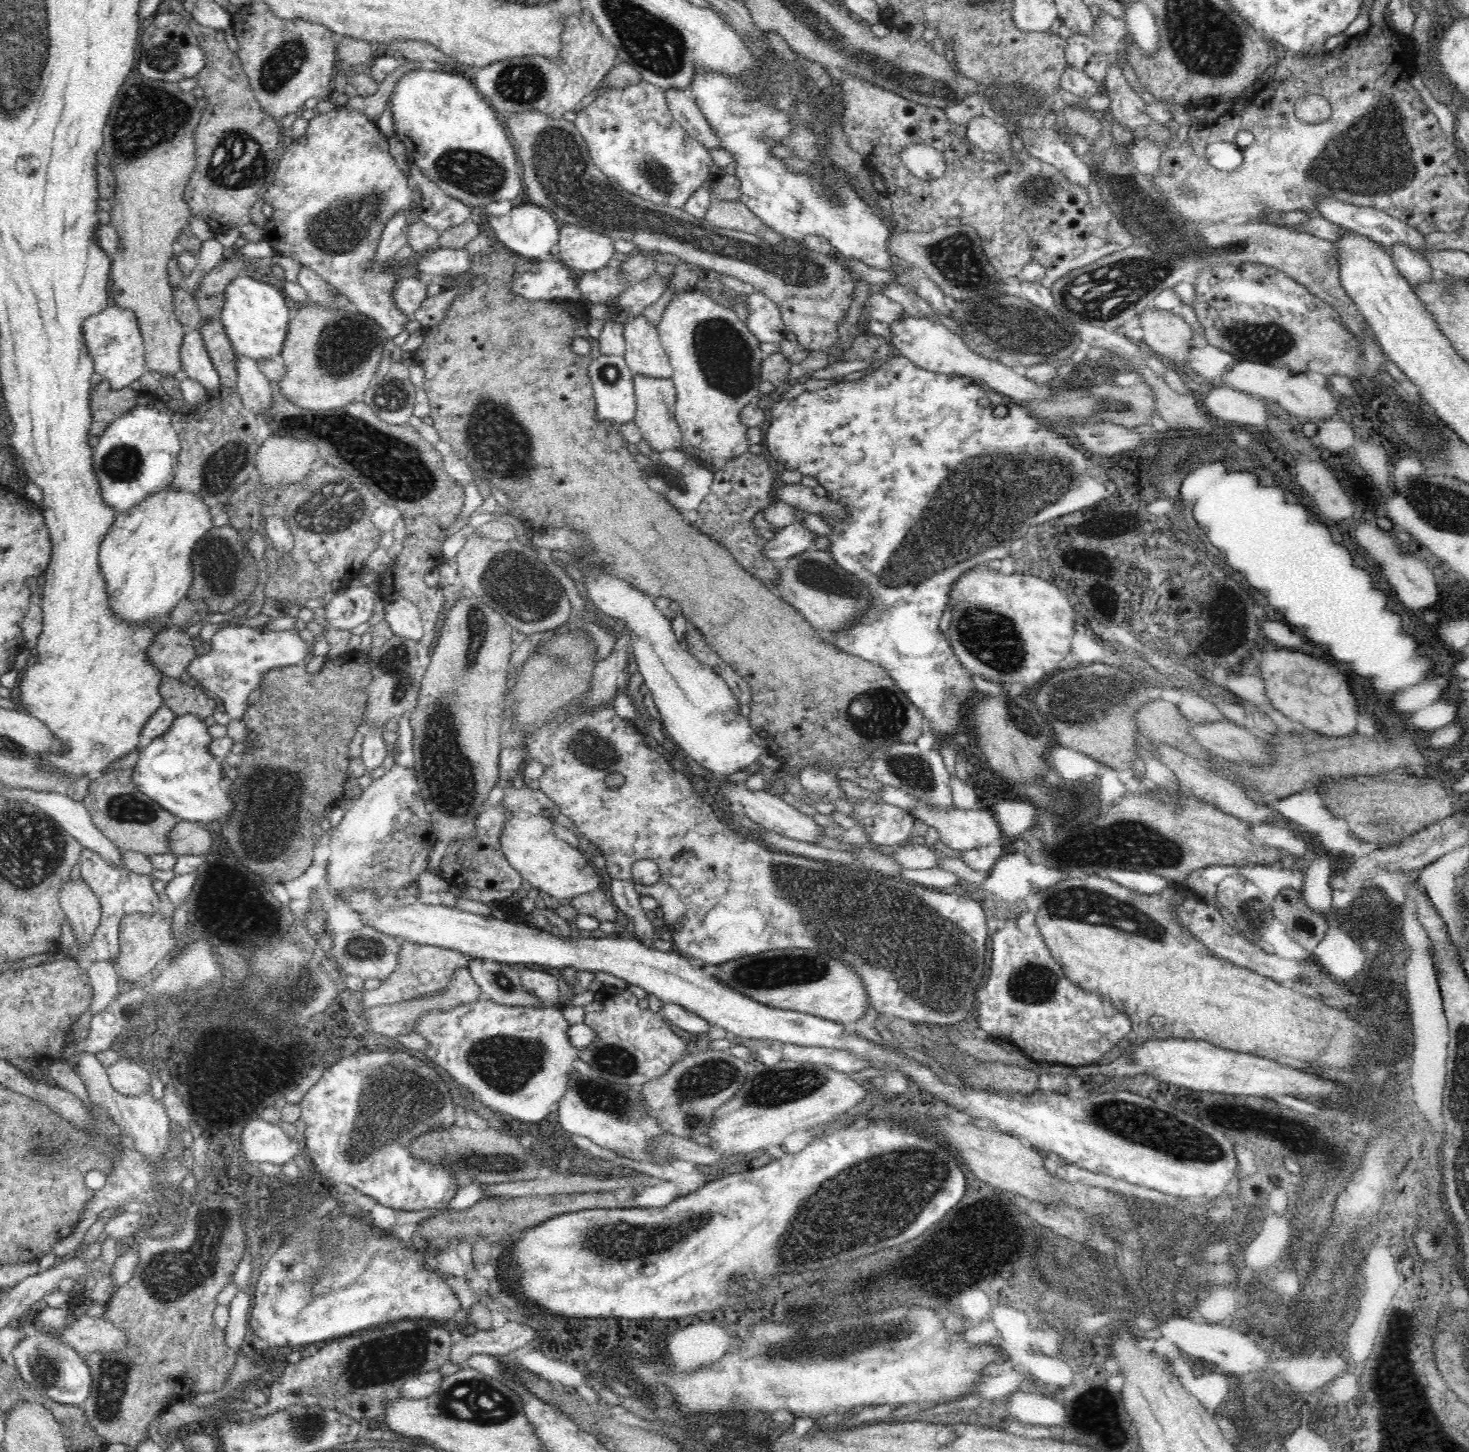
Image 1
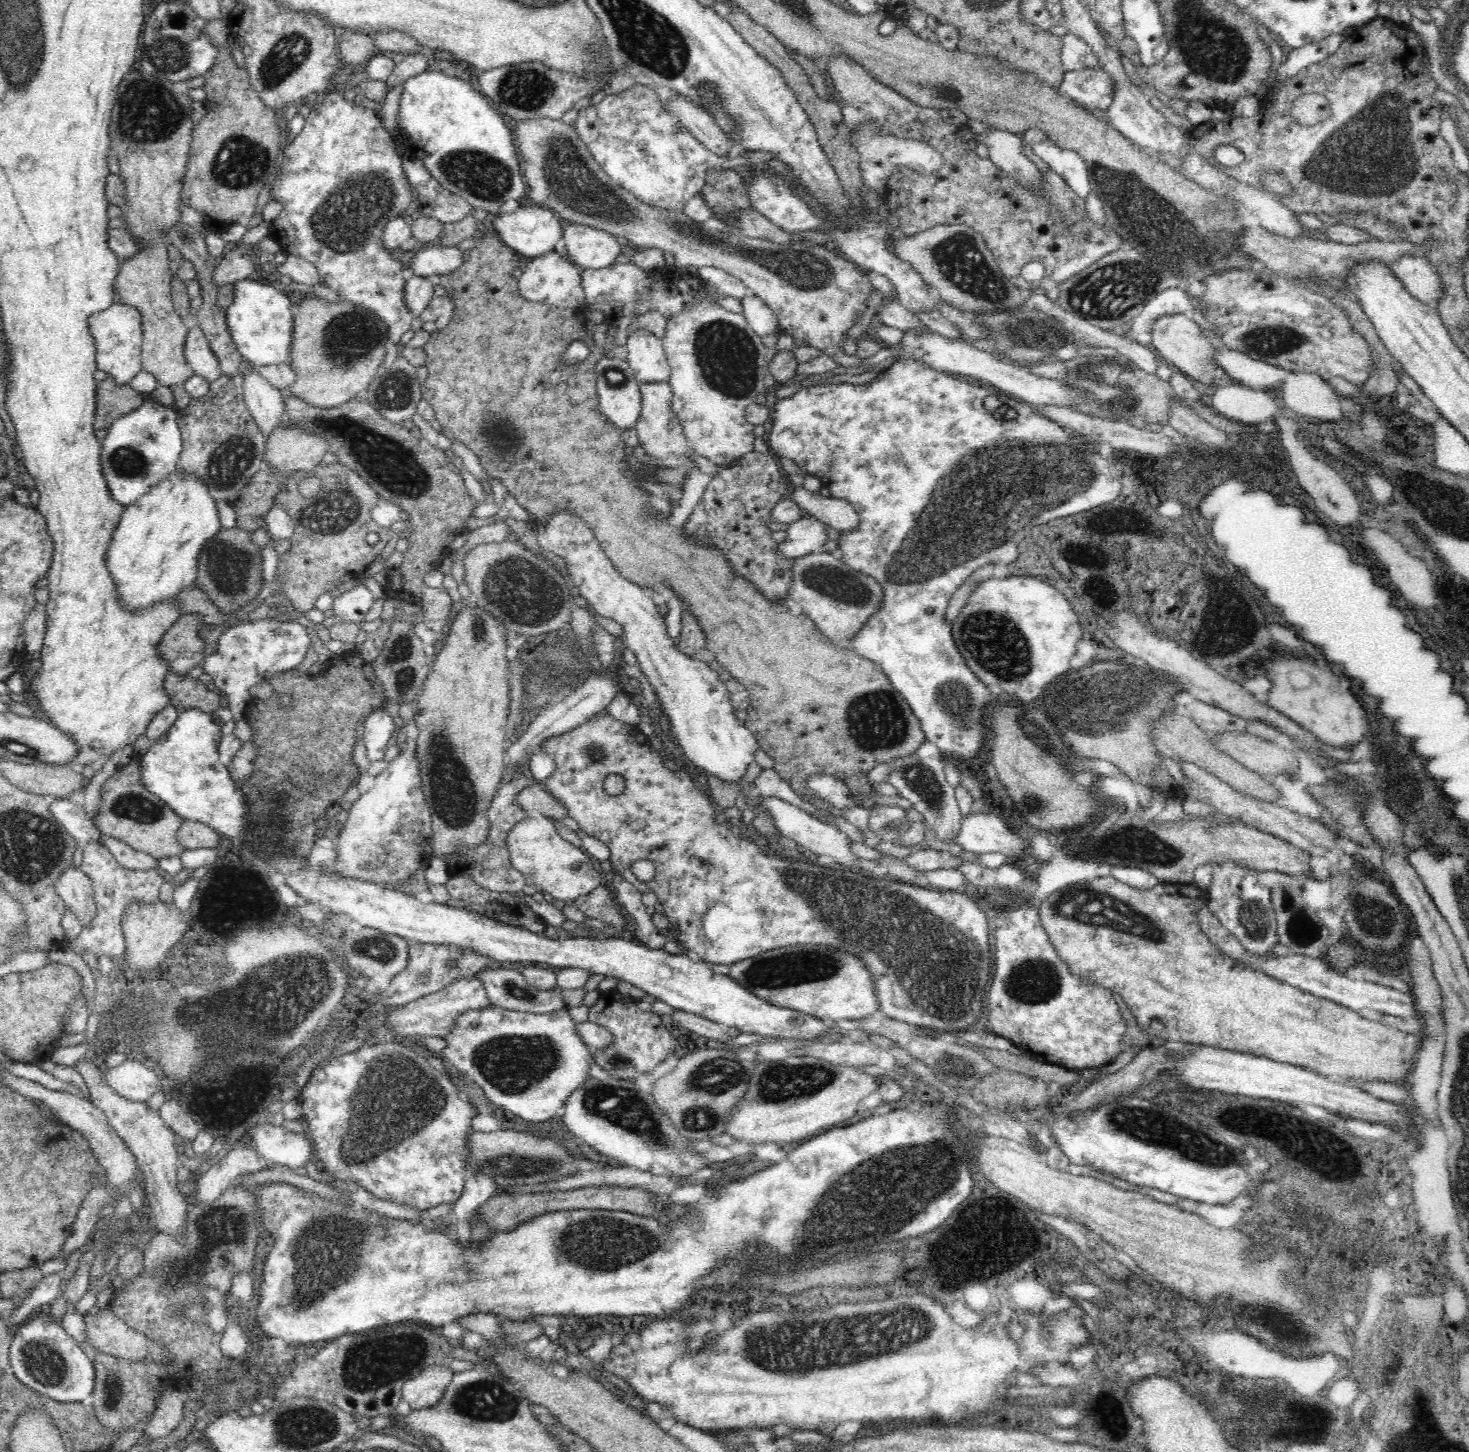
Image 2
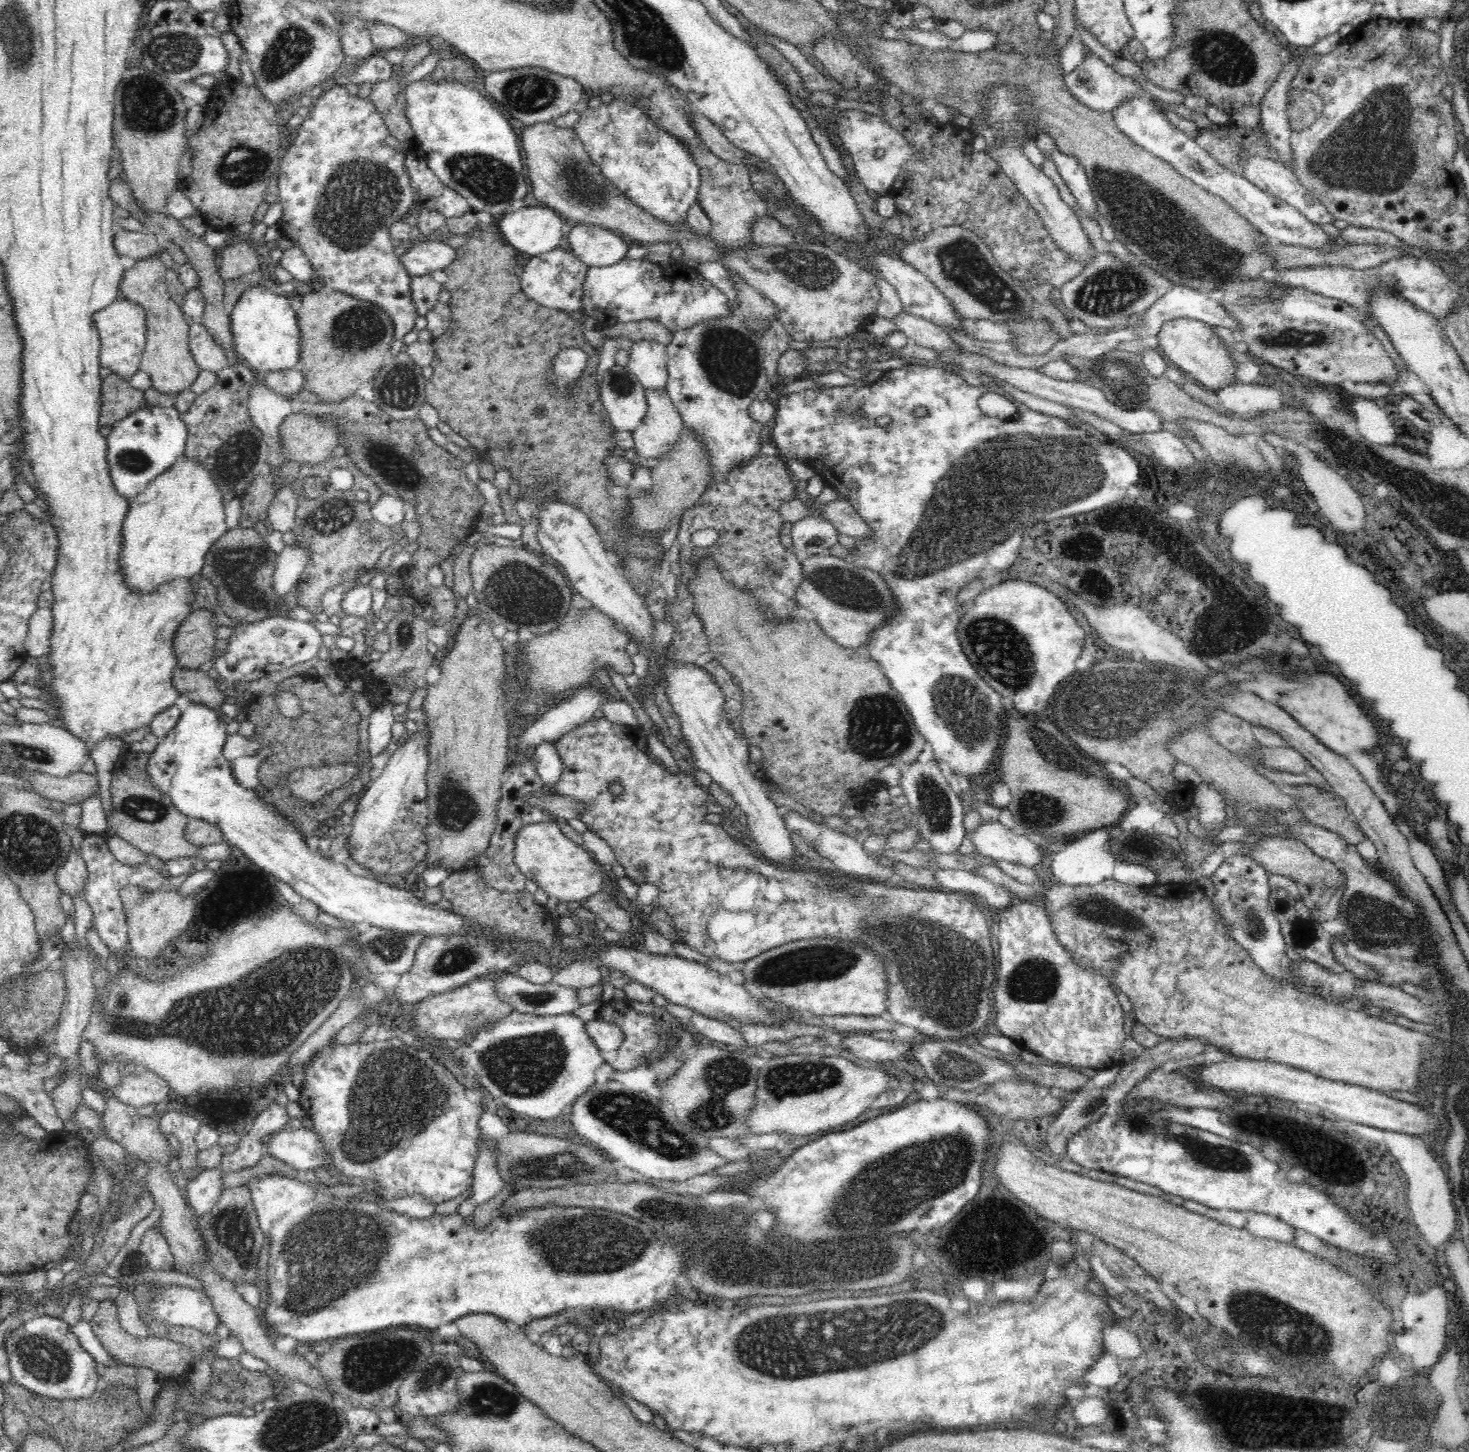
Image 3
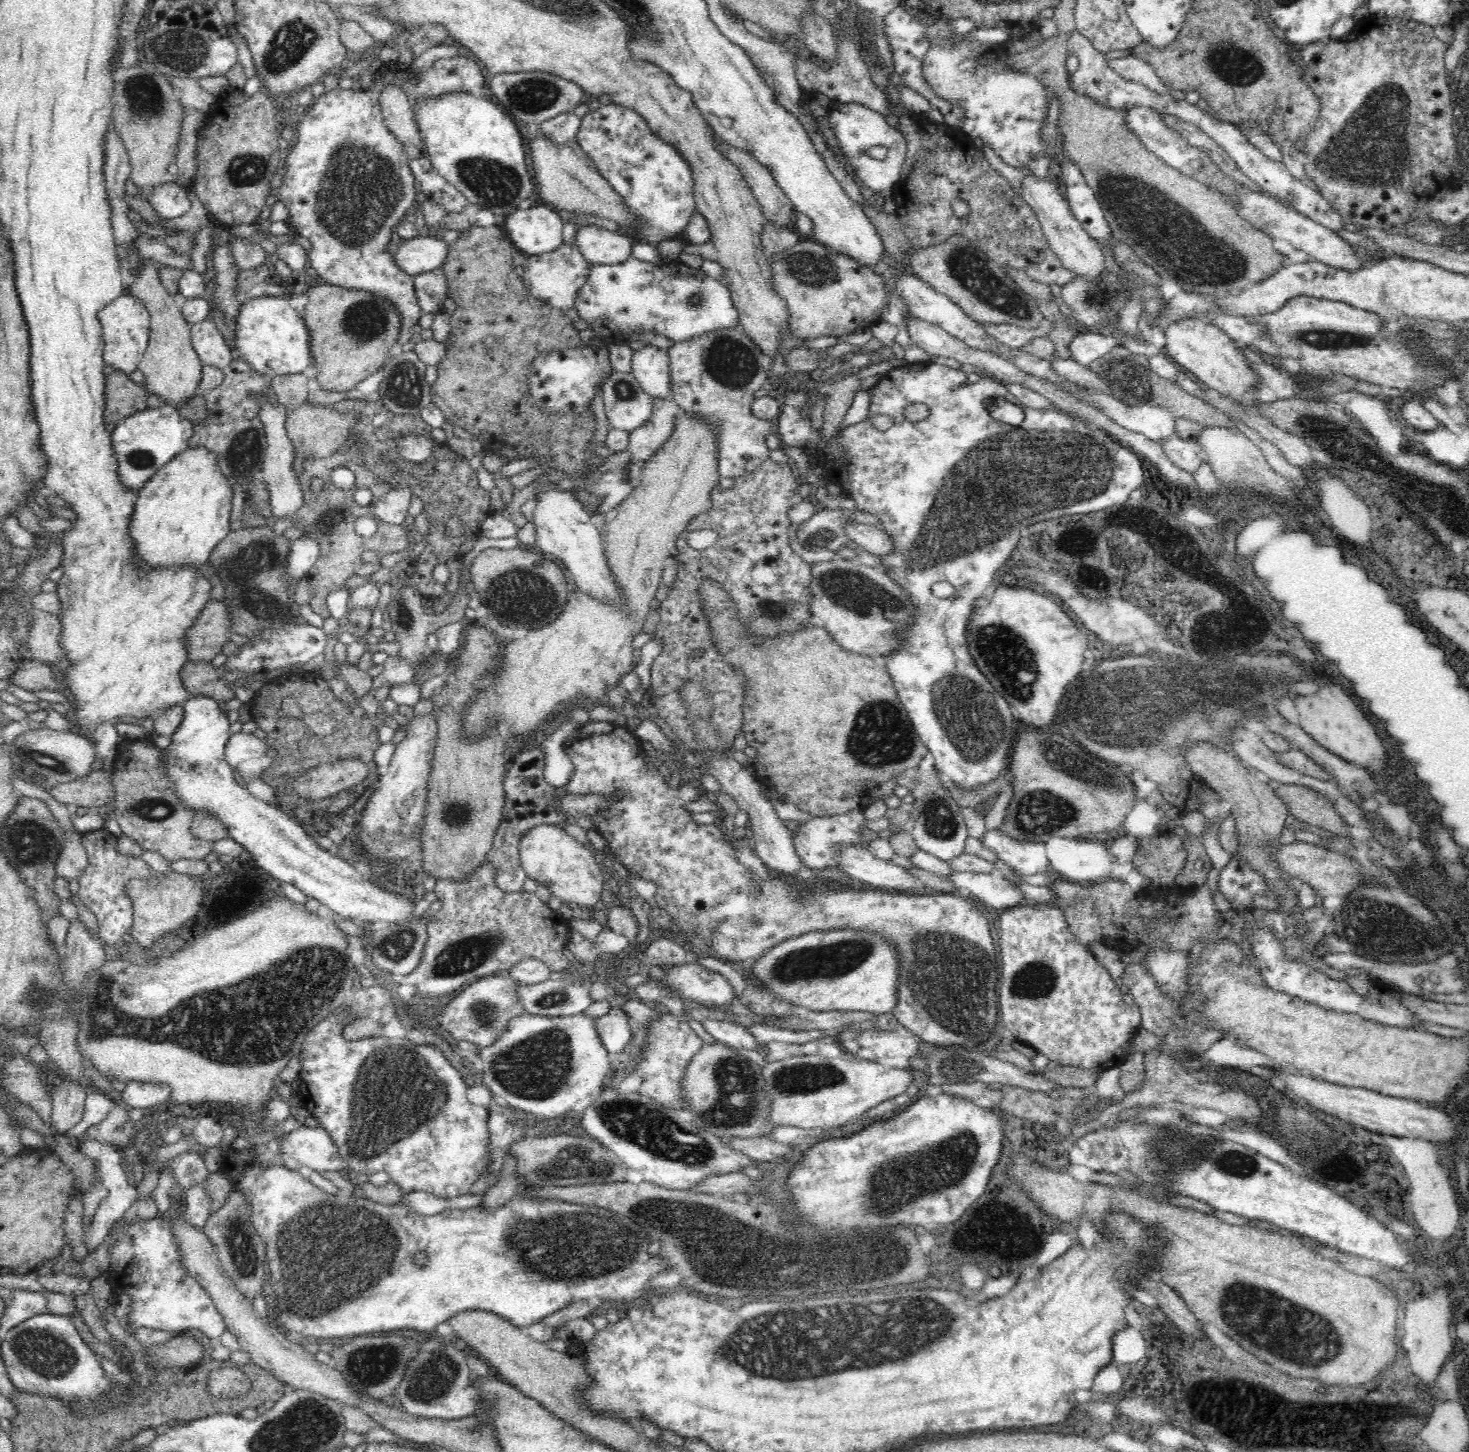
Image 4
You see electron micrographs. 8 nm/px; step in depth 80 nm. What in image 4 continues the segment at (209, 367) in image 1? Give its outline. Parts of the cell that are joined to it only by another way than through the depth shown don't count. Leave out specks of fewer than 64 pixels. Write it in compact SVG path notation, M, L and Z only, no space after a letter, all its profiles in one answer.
M206 318L191 324L191 343L197 352L202 364L224 368L231 363L232 345L224 330L212 319Z

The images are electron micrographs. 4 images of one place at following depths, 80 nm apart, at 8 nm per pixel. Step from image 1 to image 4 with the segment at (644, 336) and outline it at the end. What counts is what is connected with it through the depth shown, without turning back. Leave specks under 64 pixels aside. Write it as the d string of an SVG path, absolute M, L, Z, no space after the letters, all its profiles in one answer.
M645 345L632 352L631 372L652 398L672 398L669 351Z

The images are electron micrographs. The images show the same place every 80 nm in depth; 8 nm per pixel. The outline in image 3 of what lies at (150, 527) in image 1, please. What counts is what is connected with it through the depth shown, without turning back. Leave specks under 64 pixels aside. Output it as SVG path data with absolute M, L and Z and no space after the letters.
M182 457L158 478L154 478L144 492L129 500L128 514L122 524L122 548L119 552L119 572L125 576L124 582L132 592L150 594L162 584L180 578L197 578L203 569L205 556L210 546L228 532L222 497L214 478L198 461L188 461Z

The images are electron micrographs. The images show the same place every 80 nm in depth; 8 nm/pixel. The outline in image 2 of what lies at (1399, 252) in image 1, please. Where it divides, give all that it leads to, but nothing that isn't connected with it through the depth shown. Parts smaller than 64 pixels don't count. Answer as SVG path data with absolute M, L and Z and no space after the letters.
M1403 255L1394 263L1390 263L1388 265L1394 275L1400 279L1402 285L1406 287L1408 293L1414 296L1414 298L1418 299L1426 303L1428 306L1432 306L1432 308L1438 308L1439 306L1439 298L1442 296L1442 287L1441 287L1441 276L1437 271L1437 268L1429 261L1426 256L1419 257L1413 255Z

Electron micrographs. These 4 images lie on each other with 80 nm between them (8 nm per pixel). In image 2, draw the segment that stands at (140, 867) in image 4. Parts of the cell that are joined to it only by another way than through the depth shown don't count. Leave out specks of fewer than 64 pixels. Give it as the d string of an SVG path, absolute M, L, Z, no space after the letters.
M88 842L84 844L81 870L90 877L97 905L95 920L90 927L82 930L77 939L67 945L78 954L81 949L89 950L97 955L122 956L125 951L124 930L122 918L131 903L142 905L156 905L159 902L159 890L164 882L163 873L158 869L148 871L134 871L123 868L116 860L109 848L102 842Z

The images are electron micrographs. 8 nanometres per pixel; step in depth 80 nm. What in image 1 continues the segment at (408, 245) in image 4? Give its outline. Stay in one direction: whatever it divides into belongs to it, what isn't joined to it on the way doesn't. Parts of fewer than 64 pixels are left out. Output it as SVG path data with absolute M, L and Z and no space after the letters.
M437 246L428 250L416 267L425 278L438 280L441 277L462 274L470 268L470 264L472 259L467 249Z

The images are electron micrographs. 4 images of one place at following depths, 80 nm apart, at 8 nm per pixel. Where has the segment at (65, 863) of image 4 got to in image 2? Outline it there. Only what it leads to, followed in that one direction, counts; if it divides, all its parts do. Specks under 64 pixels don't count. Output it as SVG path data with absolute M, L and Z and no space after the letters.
M73 866L56 882L56 893L71 910L83 929L90 927L96 916L96 902L90 877Z

